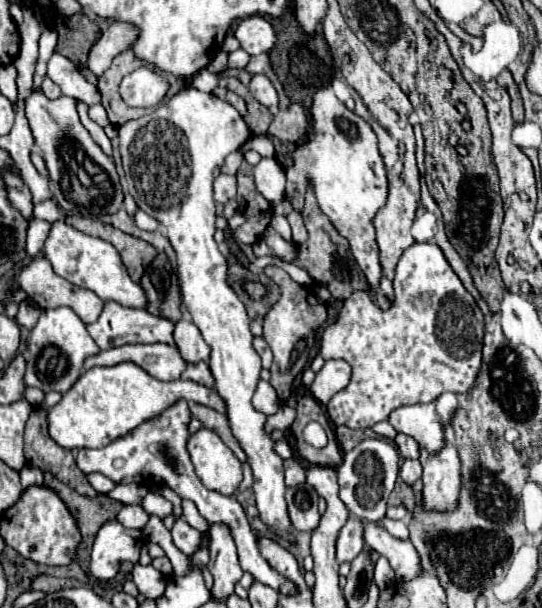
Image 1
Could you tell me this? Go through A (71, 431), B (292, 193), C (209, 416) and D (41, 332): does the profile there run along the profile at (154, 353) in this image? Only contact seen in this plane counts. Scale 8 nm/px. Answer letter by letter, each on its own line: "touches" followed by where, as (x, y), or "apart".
A: touches (137, 365)
B: apart
C: apart
D: touches (89, 357)

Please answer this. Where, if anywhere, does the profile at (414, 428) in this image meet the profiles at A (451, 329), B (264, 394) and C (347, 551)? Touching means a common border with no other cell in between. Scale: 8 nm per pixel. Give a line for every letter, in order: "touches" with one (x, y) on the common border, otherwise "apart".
A: touches (407, 405)
B: apart
C: apart

